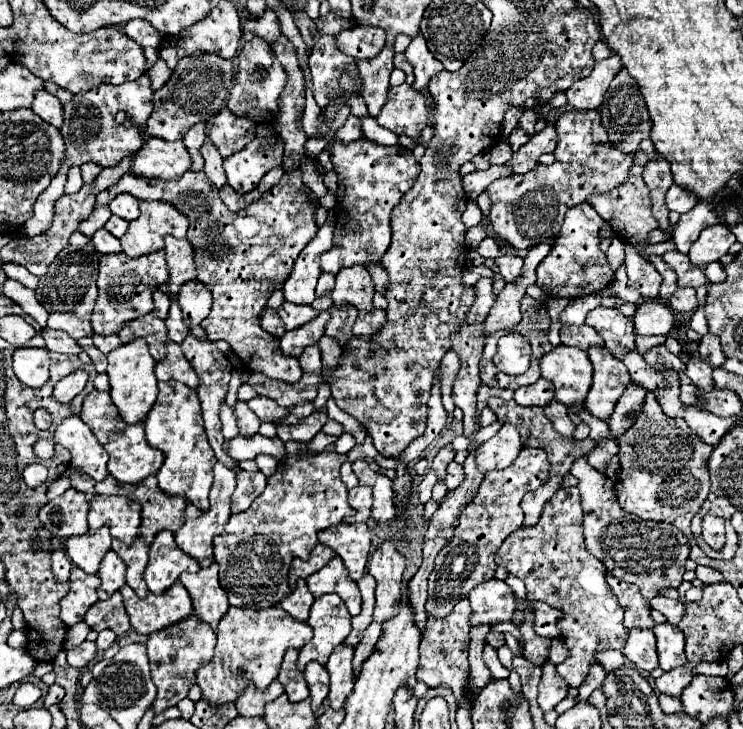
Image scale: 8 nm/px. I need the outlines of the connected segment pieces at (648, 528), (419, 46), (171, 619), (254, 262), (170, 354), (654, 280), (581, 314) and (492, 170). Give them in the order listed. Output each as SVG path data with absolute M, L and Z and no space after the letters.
M577 458L573 462L571 474L579 480L577 488L581 492L581 506L585 512L583 530L589 554L599 558L607 572L615 578L637 584L647 602L657 598L663 588L677 588L683 582L683 564L689 558L689 544L683 532L667 522L651 522L627 514L617 504L617 490L605 488L607 476L599 470L593 470L587 458Z
M421 32L407 46L405 58L415 68L413 88L417 88L417 90L425 90L425 86L429 84L429 80L433 78L433 74L437 74L437 72L443 70L443 64L439 60L435 60L435 56L429 52L429 48L427 48L425 38L421 36Z
M177 580L165 594L147 594L139 598L133 588L123 584L119 590L125 610L131 618L131 628L139 634L151 634L183 620L193 608L185 586Z
M293 168L293 172L285 172L283 178L279 180L279 184L275 184L267 192L267 202L257 200L255 206L251 206L253 208L251 216L231 214L225 208L225 204L221 202L217 188L207 180L203 170L201 172L185 172L179 180L169 180L169 182L135 178L131 172L127 172L115 186L97 194L97 204L101 204L101 206L107 206L119 192L133 194L139 200L165 200L165 202L171 202L173 206L177 206L191 220L187 238L191 240L191 246L195 248L197 280L201 280L213 294L213 308L211 308L209 316L201 322L203 330L207 332L207 338L209 340L227 340L229 346L233 348L233 352L245 362L245 366L249 366L251 370L261 370L265 376L277 378L277 380L283 380L289 384L295 384L297 380L301 380L301 376L303 376L301 366L297 364L297 358L283 356L277 338L267 334L259 326L257 318L259 318L263 306L267 304L269 296L273 294L273 290L277 286L283 286L285 280L289 278L289 272L293 270L293 264L295 264L299 252L307 246L309 240L315 238L315 234L319 230L317 222L315 222L315 212L319 208L319 200L303 184L301 178L303 178L301 168Z
M167 340L165 346L167 346L165 348L167 356L155 364L157 380L177 380L177 382L183 382L191 388L197 388L199 378L197 378L195 370L189 366L187 358L183 356L181 346L173 344L173 340Z
M631 244L625 246L625 266L627 266L627 276L629 276L629 286L633 290L637 290L645 300L659 296L661 276L655 272L649 260L637 254L635 246Z
M611 286L603 288L601 292L593 294L593 296L585 296L585 298L577 298L573 300L571 306L565 308L565 312L561 314L561 322L563 324L583 324L587 312L591 312L593 308L597 308L601 304L603 298L611 296Z
M489 166L483 172L471 172L467 176L463 176L463 190L467 194L469 200L477 200L477 196L497 178L505 178L509 176L511 170L505 166Z

